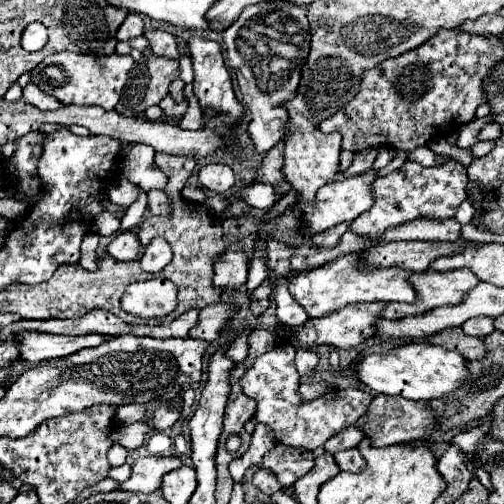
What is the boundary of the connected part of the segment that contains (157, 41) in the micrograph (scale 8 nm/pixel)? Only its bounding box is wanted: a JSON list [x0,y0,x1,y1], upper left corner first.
[145,30,179,58]

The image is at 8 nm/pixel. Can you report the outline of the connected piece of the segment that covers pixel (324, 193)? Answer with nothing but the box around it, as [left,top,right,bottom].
[299,150,395,234]

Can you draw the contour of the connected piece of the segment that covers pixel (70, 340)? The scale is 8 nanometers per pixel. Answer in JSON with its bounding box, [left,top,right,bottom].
[21,332,109,362]

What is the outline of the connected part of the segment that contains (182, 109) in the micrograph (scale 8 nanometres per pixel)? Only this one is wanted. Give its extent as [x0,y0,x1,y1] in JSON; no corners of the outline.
[159,97,188,124]

